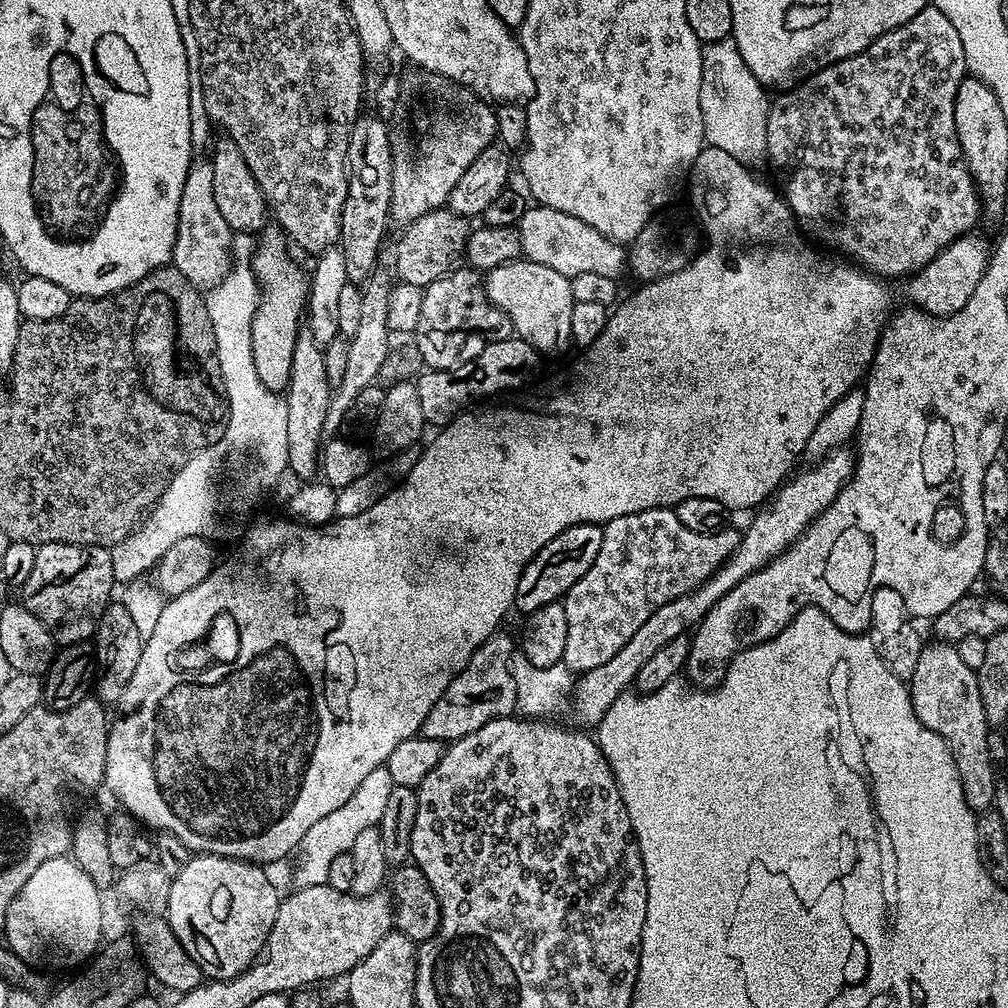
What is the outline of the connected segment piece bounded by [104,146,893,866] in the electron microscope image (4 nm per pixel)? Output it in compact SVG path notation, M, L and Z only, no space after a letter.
M711 146L704 147L692 167L690 188L692 184L692 204L696 207L697 214L700 215L698 224L702 229L703 239L704 236L708 239L708 245L705 248L703 245L697 251L692 263L686 265L682 270L678 270L666 278L658 278L657 280L641 283L639 285L640 289L633 296L626 297L624 304L623 300L617 303L611 309L606 322L606 330L602 330L602 334L598 334L598 338L589 348L583 349L581 356L584 357L577 362L576 369L572 372L572 377L565 384L558 385L549 394L548 401L545 404L540 404L537 408L523 408L520 404L500 404L497 408L486 409L485 412L476 412L477 410L465 411L457 416L451 424L443 425L437 431L440 433L428 445L426 445L427 443L423 445L418 462L414 462L414 470L410 470L408 477L400 481L390 494L386 494L386 498L374 502L374 506L370 506L370 510L365 510L363 514L341 516L328 524L319 526L302 524L292 518L287 518L288 520L272 520L269 524L256 524L244 536L244 549L240 552L240 560L228 560L225 564L223 562L217 563L209 576L202 579L198 586L194 586L193 589L186 591L184 594L171 597L165 603L161 616L158 617L154 634L150 634L150 638L144 642L142 658L138 658L138 670L134 670L134 678L130 678L130 682L126 686L122 708L125 708L128 713L125 716L118 717L117 720L115 717L111 721L108 730L104 784L106 788L109 788L116 795L116 800L120 803L117 805L149 829L174 834L174 838L180 839L187 846L189 853L192 854L229 856L235 860L246 860L261 866L268 866L271 860L280 860L283 856L290 855L292 851L293 855L299 849L301 842L303 842L303 835L306 834L306 830L310 829L314 822L321 821L322 818L326 817L326 814L331 814L342 806L354 794L354 790L358 789L366 774L370 774L376 767L387 765L394 746L406 742L409 738L419 733L422 722L426 722L426 714L430 714L434 702L438 702L438 698L442 698L442 690L446 690L446 686L450 686L450 682L454 682L456 675L467 666L474 654L474 650L478 650L478 646L482 646L482 642L486 642L491 636L497 635L499 628L496 627L503 622L504 615L508 611L513 611L516 595L518 594L518 582L522 578L528 563L536 557L538 550L542 550L542 546L546 546L551 540L558 538L558 534L562 534L562 530L579 524L599 524L603 526L610 523L614 518L622 518L626 514L638 514L642 510L650 510L651 508L672 508L686 498L718 498L718 502L722 502L722 506L726 506L730 510L752 507L752 509L755 509L757 506L763 505L775 493L776 489L789 479L790 473L797 467L797 465L795 466L796 459L799 461L803 457L806 442L810 442L810 434L814 434L814 426L818 426L818 422L827 414L828 408L834 406L834 402L841 400L851 388L857 387L865 379L868 369L872 367L872 356L876 353L878 326L888 323L890 309L893 305L891 306L892 296L888 293L887 286L884 285L887 283L881 277L872 275L871 272L857 266L855 263L845 263L843 259L833 258L831 255L821 251L805 235L800 225L797 224L796 215L792 213L788 201L784 199L783 195L775 187L772 189L766 181L759 180L756 175L757 173L753 169L747 168L742 162L738 162L738 158L726 154L726 150L718 150Z

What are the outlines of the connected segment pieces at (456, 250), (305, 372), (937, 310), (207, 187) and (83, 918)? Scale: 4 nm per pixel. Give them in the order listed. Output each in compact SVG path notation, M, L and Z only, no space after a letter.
M447 207L435 208L417 220L403 225L404 233L396 240L396 277L401 284L427 288L430 282L453 271L464 260L464 251L470 231L470 220L458 216Z
M301 334L294 344L294 362L290 362L288 387L283 393L286 402L286 444L288 446L288 472L297 476L297 481L312 482L320 472L322 441L326 433L326 410L334 387L327 380L326 367L323 362L324 348L314 340L312 335Z
M969 234L958 238L938 258L931 260L926 267L911 277L912 300L915 307L923 308L931 316L952 316L966 302L970 302L970 294L974 294L974 286L983 278L988 268L990 244L977 234Z
M197 159L186 174L186 182L182 186L182 202L178 206L178 230L172 251L171 263L193 286L201 290L210 290L220 284L230 271L232 263L232 227L222 218L218 206L214 203L214 170L207 159Z
M67 855L54 858L50 862L42 862L42 866L38 866L38 870L30 874L26 886L22 886L2 918L2 924L8 931L7 947L33 966L49 964L52 968L72 968L75 964L83 965L91 961L101 947L100 935L104 932L104 904L100 901L100 896L101 889L94 886L90 874L86 874Z

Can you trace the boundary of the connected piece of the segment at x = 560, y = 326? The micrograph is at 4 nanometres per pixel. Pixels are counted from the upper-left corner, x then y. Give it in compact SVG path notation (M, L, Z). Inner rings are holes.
M512 260L487 273L484 289L489 298L510 318L513 333L534 346L545 357L556 356L573 347L574 290L569 277L533 260Z

